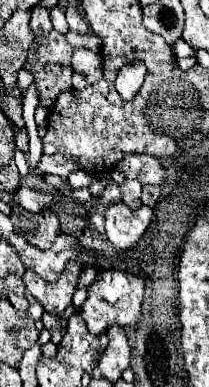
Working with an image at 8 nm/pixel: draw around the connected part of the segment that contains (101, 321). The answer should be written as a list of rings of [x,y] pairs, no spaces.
[[[118,269],[102,271],[98,277],[100,277],[100,283],[96,281],[88,287],[88,299],[84,301],[84,307],[82,307],[82,317],[88,325],[88,331],[92,335],[98,335],[112,325],[120,325],[124,329],[136,327],[138,321],[142,319],[140,305],[142,305],[142,295],[144,295],[144,281],[132,273],[118,271]]]

